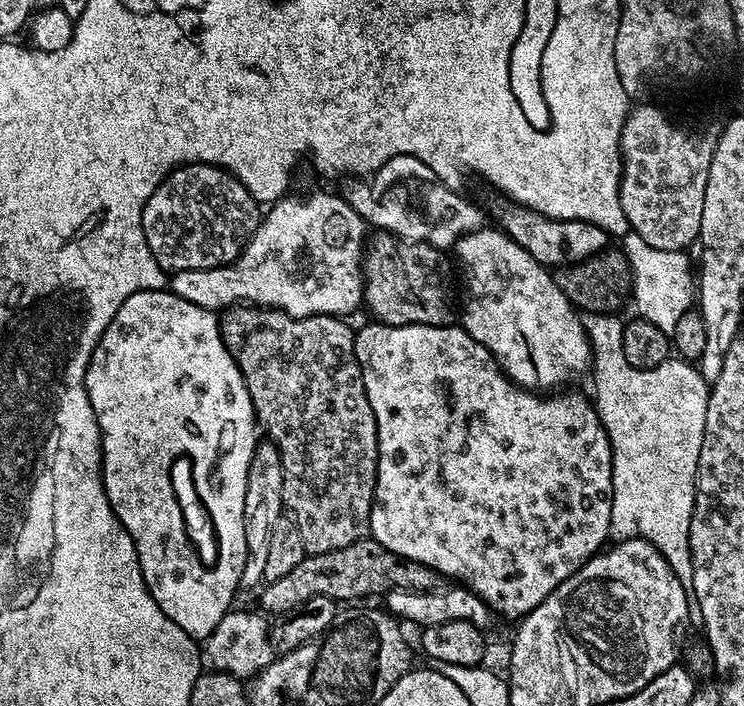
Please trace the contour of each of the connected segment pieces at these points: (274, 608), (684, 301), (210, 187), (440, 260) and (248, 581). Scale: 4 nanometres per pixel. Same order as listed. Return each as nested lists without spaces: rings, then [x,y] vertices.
[[[365,538],[354,542],[350,546],[332,548],[326,554],[305,555],[304,560],[298,562],[298,566],[294,566],[294,570],[290,570],[290,574],[286,574],[286,578],[278,578],[278,582],[267,585],[263,592],[265,591],[265,606],[272,611],[272,614],[279,614],[289,612],[302,602],[306,602],[306,598],[314,598],[315,596],[329,596],[331,600],[337,602],[343,602],[343,600],[348,600],[344,602],[356,602],[359,601],[356,600],[359,596],[368,596],[371,592],[386,593],[392,591],[393,588],[410,588],[415,592],[429,592],[441,587],[441,584],[440,573],[435,572],[430,566],[407,560],[401,556],[395,556],[393,552],[386,551],[376,540]]]
[[[631,230],[622,237],[622,244],[622,251],[632,265],[630,296],[633,301],[636,299],[639,319],[649,320],[662,331],[675,325],[694,304],[694,264],[688,261],[689,253],[658,250]]]
[[[186,164],[169,172],[144,204],[144,237],[160,267],[165,270],[182,268],[218,268],[231,264],[248,243],[257,223],[256,200],[231,172],[214,164]]]
[[[383,230],[369,239],[362,261],[364,269],[363,307],[372,311],[371,319],[381,324],[406,326],[429,324],[448,326],[458,316],[456,288],[452,285],[453,261],[443,256],[434,244],[405,242]]]
[[[261,439],[252,450],[248,477],[246,478],[246,510],[244,521],[246,522],[246,566],[242,570],[240,588],[261,587],[264,571],[266,570],[266,557],[270,554],[270,534],[281,523],[282,513],[285,511],[282,490],[284,489],[284,471],[282,470],[282,458],[276,445],[271,440]]]

